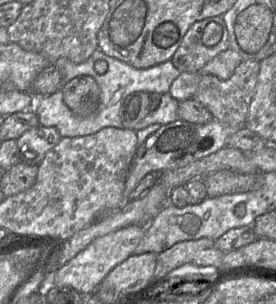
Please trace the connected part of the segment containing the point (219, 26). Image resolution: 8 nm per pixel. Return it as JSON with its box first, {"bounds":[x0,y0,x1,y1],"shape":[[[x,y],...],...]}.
{"bounds":[170,16,229,73],"shape":[[[221,16],[193,23],[170,61],[181,72],[200,73],[217,54],[229,49],[228,32]]]}

